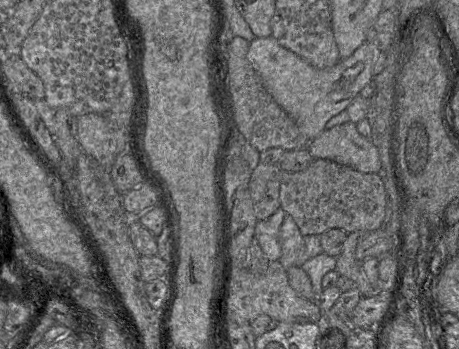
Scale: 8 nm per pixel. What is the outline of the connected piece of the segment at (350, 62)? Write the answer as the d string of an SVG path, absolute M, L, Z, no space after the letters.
M269 36L250 42L247 59L276 103L294 120L300 132L313 140L325 130L326 123L333 116L347 109L372 79L373 65L379 54L380 50L375 45L364 42L336 65L318 69Z

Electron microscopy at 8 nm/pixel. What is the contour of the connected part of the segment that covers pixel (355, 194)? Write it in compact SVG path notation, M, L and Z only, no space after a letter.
M314 159L304 171L282 171L279 200L280 208L294 219L303 235L321 235L332 228L339 228L346 233L375 231L382 227L386 213L386 191L378 173L362 173L327 159Z

